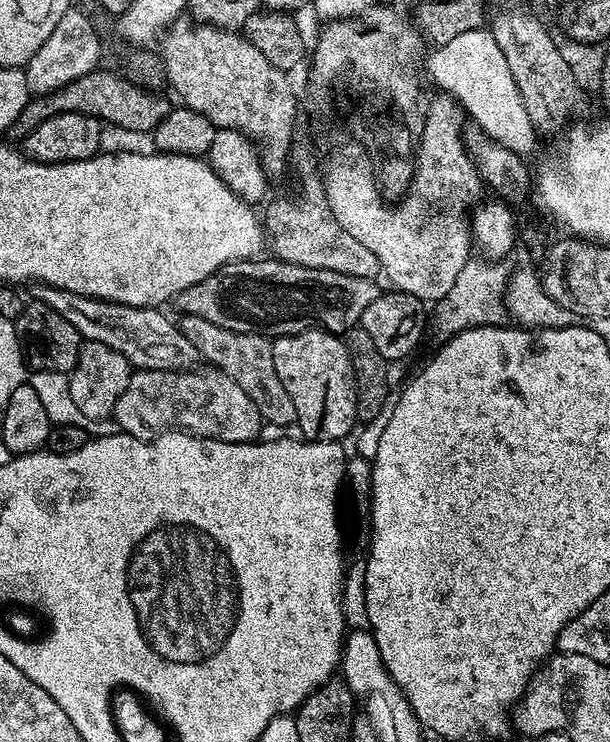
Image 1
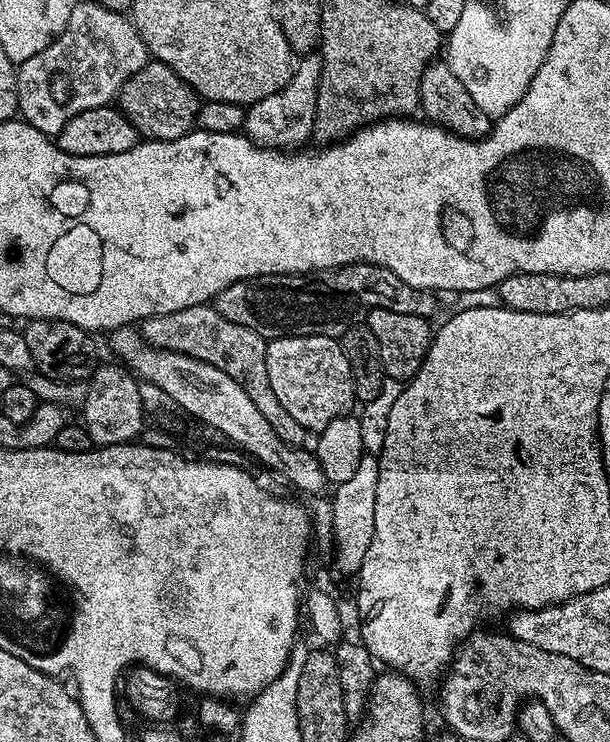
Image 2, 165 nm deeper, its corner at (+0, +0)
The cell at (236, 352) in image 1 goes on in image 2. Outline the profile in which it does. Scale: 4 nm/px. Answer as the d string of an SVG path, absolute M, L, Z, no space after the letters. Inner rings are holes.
M206 303L190 306L186 310L174 310L174 314L151 316L149 320L143 321L142 335L155 348L181 352L190 358L210 362L210 366L218 366L218 370L230 374L230 378L234 378L234 382L238 382L242 386L242 390L246 390L246 394L250 394L250 402L254 402L254 406L258 406L258 410L262 412L262 418L266 418L266 422L270 422L270 426L274 428L274 434L278 434L278 438L283 444L300 446L305 443L306 429L298 422L294 422L294 418L288 413L286 406L282 406L282 402L278 402L278 397L270 386L270 374L266 374L268 345L264 337L259 336L254 330L250 330L246 326L238 326L238 322L230 322L230 318L222 318L222 314L218 314L216 307L211 303Z

